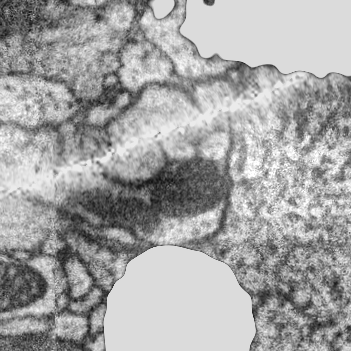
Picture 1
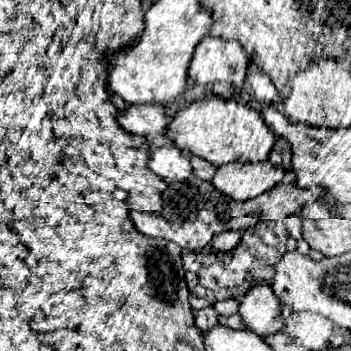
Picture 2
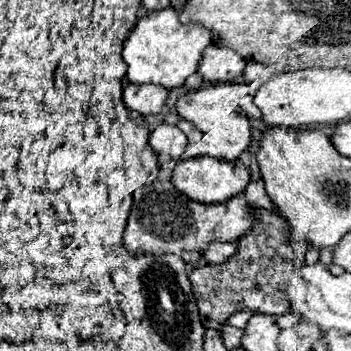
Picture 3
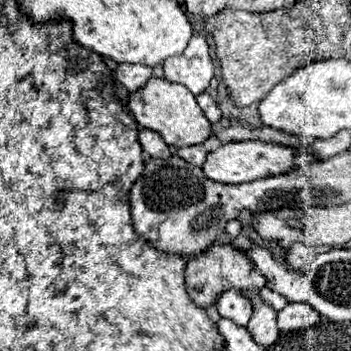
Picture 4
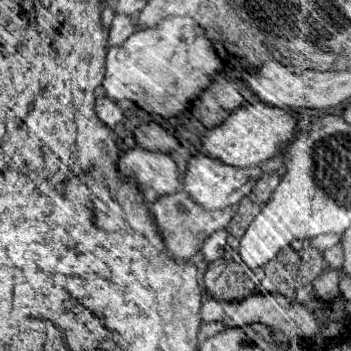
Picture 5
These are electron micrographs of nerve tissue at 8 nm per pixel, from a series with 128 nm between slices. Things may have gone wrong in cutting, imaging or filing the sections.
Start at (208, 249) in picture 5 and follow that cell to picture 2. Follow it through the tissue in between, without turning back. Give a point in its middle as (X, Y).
(225, 241)

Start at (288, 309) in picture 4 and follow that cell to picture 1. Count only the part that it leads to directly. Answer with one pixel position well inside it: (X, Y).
(71, 327)

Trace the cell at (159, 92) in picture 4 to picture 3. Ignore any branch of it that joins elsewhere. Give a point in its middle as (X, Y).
(217, 107)

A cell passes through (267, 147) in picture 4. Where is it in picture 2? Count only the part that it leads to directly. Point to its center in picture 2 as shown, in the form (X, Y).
(247, 182)

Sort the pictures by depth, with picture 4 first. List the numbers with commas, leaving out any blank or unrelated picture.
4, 1, 2, 3, 5

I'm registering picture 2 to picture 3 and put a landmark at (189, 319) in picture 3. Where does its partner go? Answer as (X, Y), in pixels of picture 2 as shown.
(181, 297)

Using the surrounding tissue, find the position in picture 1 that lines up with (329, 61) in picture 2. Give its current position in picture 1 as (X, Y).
(27, 67)

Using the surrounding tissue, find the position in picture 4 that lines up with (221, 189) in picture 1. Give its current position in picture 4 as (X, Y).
(151, 190)

